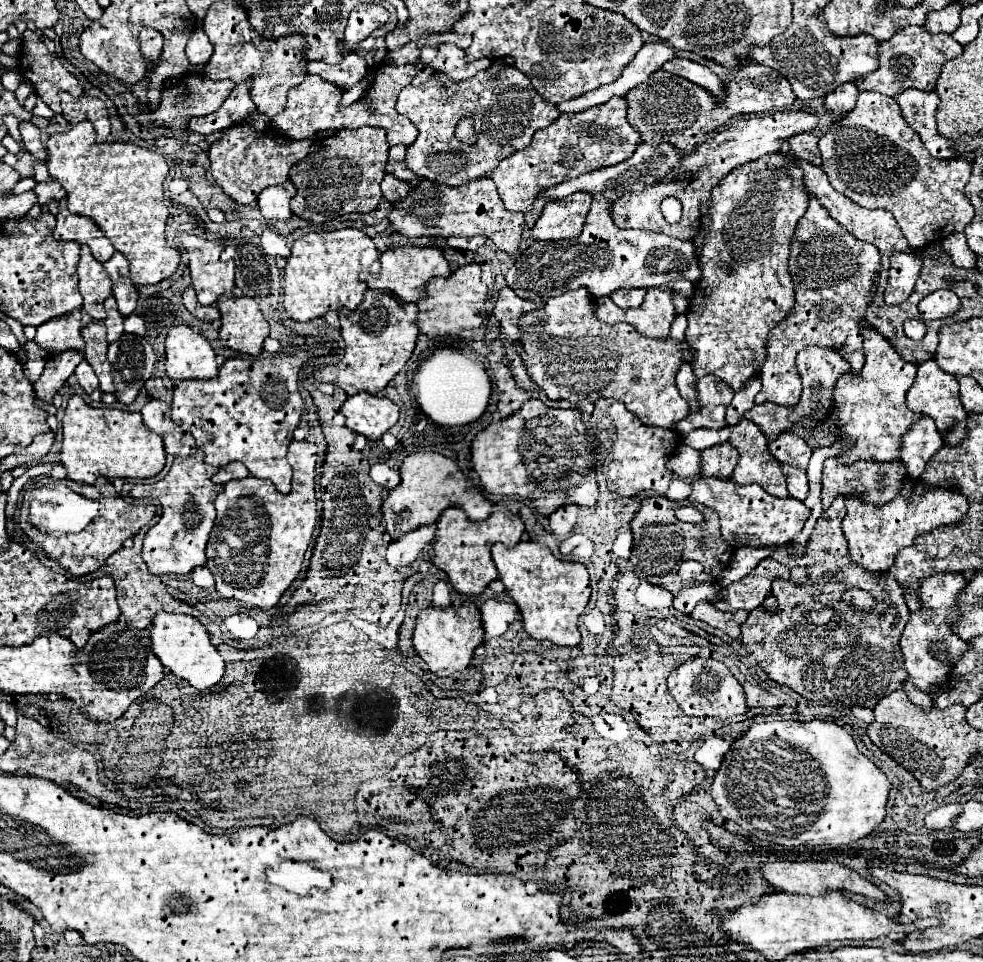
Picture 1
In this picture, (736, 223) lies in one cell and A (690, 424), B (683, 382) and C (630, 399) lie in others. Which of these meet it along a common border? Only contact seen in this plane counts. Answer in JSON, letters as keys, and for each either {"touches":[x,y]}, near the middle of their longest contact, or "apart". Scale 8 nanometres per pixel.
{"A":{"touches":[720,380]},"B":{"touches":[693,370]},"C":{"touches":[690,350]}}

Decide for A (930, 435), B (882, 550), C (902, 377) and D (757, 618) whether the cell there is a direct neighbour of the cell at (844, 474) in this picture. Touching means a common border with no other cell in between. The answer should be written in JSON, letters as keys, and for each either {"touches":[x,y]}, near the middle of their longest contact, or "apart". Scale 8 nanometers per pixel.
{"A":{"touches":[903,466]},"B":{"touches":[872,501]},"C":{"touches":[865,459]},"D":{"touches":[833,500]}}

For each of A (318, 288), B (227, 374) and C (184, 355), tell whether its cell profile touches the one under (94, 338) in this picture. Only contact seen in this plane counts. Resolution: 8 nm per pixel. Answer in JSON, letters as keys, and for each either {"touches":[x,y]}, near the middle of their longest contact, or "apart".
{"A":"apart","B":"apart","C":"apart"}

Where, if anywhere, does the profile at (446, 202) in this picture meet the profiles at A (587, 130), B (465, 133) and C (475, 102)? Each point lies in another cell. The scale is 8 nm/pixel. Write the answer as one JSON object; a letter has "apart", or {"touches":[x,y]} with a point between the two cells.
{"A":{"touches":[502,199]},"B":"apart","C":{"touches":[451,184]}}

